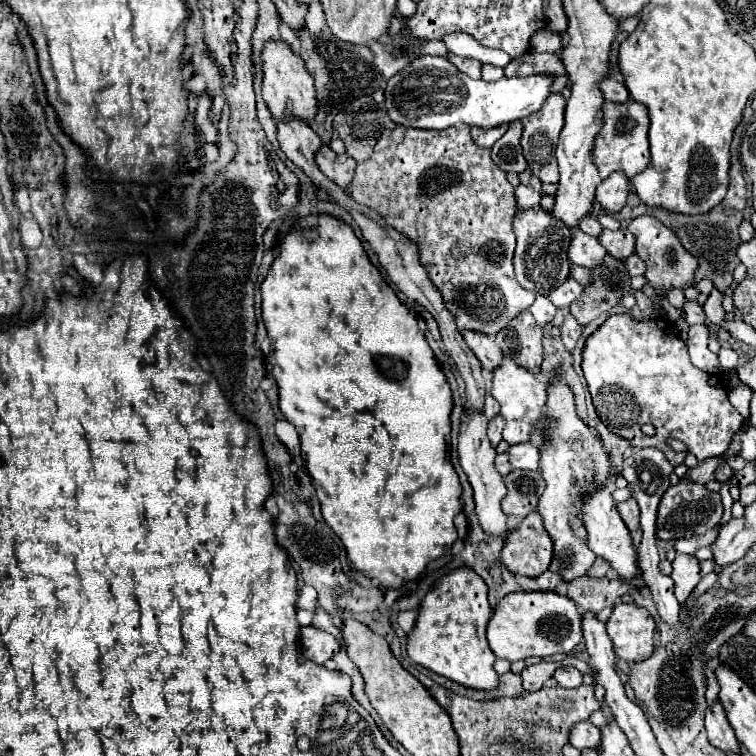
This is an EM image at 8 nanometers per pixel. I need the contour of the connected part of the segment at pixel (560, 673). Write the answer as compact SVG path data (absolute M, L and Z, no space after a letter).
M563 665L563 667L559 667L559 669L555 671L553 679L557 681L559 687L567 687L567 689L571 689L571 687L581 685L581 671L575 669L575 667L567 667L567 665Z

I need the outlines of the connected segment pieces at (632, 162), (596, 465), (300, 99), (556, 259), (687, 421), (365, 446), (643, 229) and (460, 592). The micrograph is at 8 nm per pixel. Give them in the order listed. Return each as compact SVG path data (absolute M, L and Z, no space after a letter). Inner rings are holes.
M629 99L625 103L611 103L607 101L603 105L603 115L605 115L605 125L601 129L601 135L595 139L595 163L599 167L601 177L609 177L613 171L625 171L627 177L637 175L643 171L649 161L649 141L647 141L647 131L651 125L651 119L647 115L647 107Z
M555 379L553 387L547 389L545 413L551 415L555 421L549 431L551 443L541 447L541 471L543 471L547 487L539 499L537 511L543 515L545 529L555 543L553 563L549 569L559 573L565 581L573 581L575 577L581 577L587 573L587 569L593 565L597 555L587 547L585 529L581 527L581 521L577 519L575 509L571 507L577 503L579 493L593 491L593 487L603 487L607 483L609 461L607 461L607 451L603 449L595 431L589 429L577 417L573 393L561 379Z
M265 41L263 51L261 51L261 61L263 61L263 101L267 103L269 111L273 113L275 119L281 117L301 117L309 121L313 117L313 111L317 111L317 99L315 99L315 87L313 87L313 77L305 69L303 61L299 55L291 51L291 47L283 41Z
M533 207L533 209L519 209L515 213L513 231L517 235L513 263L521 287L535 291L537 295L549 295L553 289L563 285L569 275L569 259L567 259L567 247L571 241L569 227L561 219L555 219L551 211Z
M629 313L607 317L605 323L585 341L581 369L587 379L587 387L589 387L595 411L601 417L601 421L603 423L627 423L627 425L615 427L621 437L629 439L633 447L661 449L665 457L669 459L669 463L673 465L683 463L685 457L681 453L675 453L665 443L669 437L683 441L687 445L687 451L693 453L699 461L703 461L709 457L723 455L731 443L733 433L743 423L743 417L737 413L737 409L727 399L727 389L721 383L713 381L709 373L693 367L693 363L689 361L687 345L679 339L675 325L667 319L635 321ZM641 415L655 415L653 423L643 423ZM643 425L653 425L655 435L645 435Z
M309 215L309 217L299 219L299 221L291 227L291 231L289 231L289 233L283 237L283 241L281 241L281 253L279 253L279 257L273 261L273 265L271 265L271 269L269 269L269 275L267 275L265 281L261 283L261 299L263 299L263 323L265 323L265 327L267 327L267 335L269 335L269 341L271 341L271 351L266 357L266 360L269 362L270 373L275 377L275 381L277 381L277 385L279 385L279 409L281 409L281 413L285 415L285 419L295 425L295 429L297 429L297 433L299 433L299 439L301 439L301 455L303 455L305 467L307 467L307 471L309 471L309 475L311 475L311 479L313 479L313 487L315 487L315 491L317 491L317 497L319 497L319 501L321 501L323 519L325 519L327 525L341 537L341 541L343 541L343 545L345 545L345 549L347 549L349 561L355 565L357 571L361 571L363 575L367 575L367 577L371 577L371 579L377 579L383 587L401 587L403 583L415 581L419 575L423 575L423 573L427 573L427 571L433 571L433 569L439 569L439 567L447 565L449 559L451 559L451 545L453 545L455 539L457 539L457 529L455 529L455 525L453 525L453 517L455 517L455 513L461 509L461 503L459 503L459 495L461 495L459 477L457 477L457 473L455 473L451 461L447 461L447 437L449 437L449 433L451 433L449 415L451 415L451 409L453 409L453 397L451 397L451 389L449 389L449 383L447 383L447 379L445 379L445 373L441 371L439 363L435 361L435 355L433 355L431 347L427 345L425 335L423 335L423 331L419 329L415 311L411 311L409 307L405 307L405 303L401 303L399 297L395 295L395 291L385 283L385 279L381 277L379 269L369 261L369 257L367 257L367 253L365 253L365 249L363 249L363 243L361 243L361 239L353 233L353 229L351 229L345 221L341 221L341 219L333 217L333 215Z
M641 215L629 223L629 231L637 239L635 253L647 265L645 277L655 289L663 289L663 291L669 291L671 287L683 289L693 283L693 271L697 269L697 259L693 259L693 255L689 255L689 251L685 247L681 247L681 241L677 239L677 235L673 235L673 231L669 227L665 227L659 219L655 219L651 215Z
M457 567L449 575L435 581L421 601L415 627L407 635L407 655L415 663L451 681L489 691L499 679L493 671L495 655L485 639L485 627L491 615L493 609L487 601L485 581L477 577L477 573L469 571L469 567Z

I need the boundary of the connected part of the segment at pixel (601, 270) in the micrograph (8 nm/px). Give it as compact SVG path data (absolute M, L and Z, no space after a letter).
M609 253L603 263L589 269L589 273L591 281L583 285L583 295L569 305L569 311L581 325L609 313L627 293L631 293L631 275L627 265Z

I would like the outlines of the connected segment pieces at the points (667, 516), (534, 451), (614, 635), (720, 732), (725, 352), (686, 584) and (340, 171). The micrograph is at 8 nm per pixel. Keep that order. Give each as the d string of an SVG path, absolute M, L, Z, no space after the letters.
M683 477L677 485L671 485L665 491L665 495L659 503L659 515L657 515L659 539L663 539L663 541L681 539L687 531L693 535L703 535L703 533L715 529L721 523L721 517L723 517L721 495L717 491L709 491L705 485L691 481L689 477Z
M531 443L511 445L507 455L509 455L511 467L517 467L517 469L537 469L539 467L539 449Z
M621 603L621 605L613 607L613 613L607 621L607 635L611 637L615 655L619 659L623 659L623 661L643 661L643 659L647 659L653 653L653 647L655 647L653 633L655 633L655 621L653 621L653 617L649 615L647 609L637 607L633 603L631 605Z
M717 699L713 703L713 707L707 707L705 713L705 729L709 733L709 741L719 747L721 751L737 751L737 739L733 735L733 727L725 717L725 709L723 703Z
M723 347L723 349L719 351L719 363L721 363L723 369L727 369L727 371L735 371L737 361L739 361L739 355L737 355L733 349Z
M677 553L673 561L673 573L671 579L675 581L675 597L679 603L685 603L689 593L699 583L699 561L693 555L681 555Z
M321 145L321 149L315 155L315 163L341 189L349 187L349 183L351 183L351 179L355 175L355 165L357 165L349 155L337 155L327 145Z

